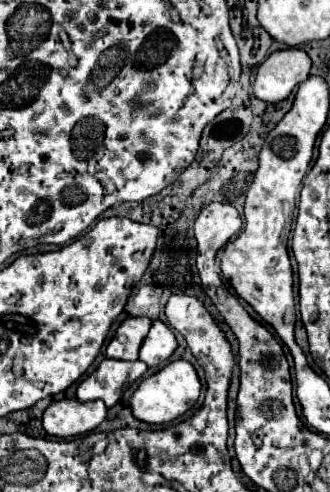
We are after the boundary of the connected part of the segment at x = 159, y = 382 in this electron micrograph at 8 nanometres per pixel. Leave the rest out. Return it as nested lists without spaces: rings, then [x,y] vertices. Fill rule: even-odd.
[[[171,361],[161,371],[141,381],[141,385],[131,397],[131,411],[139,421],[145,421],[149,425],[163,425],[187,413],[195,405],[199,395],[201,395],[201,381],[195,367],[189,361]]]

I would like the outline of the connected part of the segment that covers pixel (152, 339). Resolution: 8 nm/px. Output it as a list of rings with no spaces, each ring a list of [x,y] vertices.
[[[153,321],[149,335],[145,337],[141,351],[139,351],[139,359],[143,363],[147,363],[149,367],[157,367],[161,363],[165,363],[173,351],[179,347],[173,331],[163,323],[163,321]]]

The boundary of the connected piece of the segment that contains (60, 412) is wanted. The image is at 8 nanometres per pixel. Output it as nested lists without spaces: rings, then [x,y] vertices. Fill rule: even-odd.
[[[63,399],[51,403],[43,413],[43,429],[53,437],[77,437],[93,431],[107,417],[107,407],[101,401],[81,403]]]

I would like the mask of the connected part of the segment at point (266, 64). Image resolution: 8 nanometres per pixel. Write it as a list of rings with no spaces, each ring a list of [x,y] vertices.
[[[303,47],[275,51],[261,63],[253,91],[257,99],[267,103],[283,101],[309,77],[309,69],[311,57]]]

